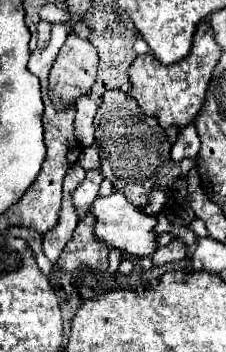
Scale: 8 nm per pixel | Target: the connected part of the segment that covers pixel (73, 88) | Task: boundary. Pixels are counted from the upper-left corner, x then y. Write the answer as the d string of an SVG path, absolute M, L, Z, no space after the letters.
M76 32L68 34L68 40L60 48L56 62L50 70L50 92L48 94L50 94L50 100L56 106L56 110L62 112L66 108L72 108L78 96L88 94L90 88L94 86L96 72L98 72L98 52L96 52L96 48L88 40L80 38Z

